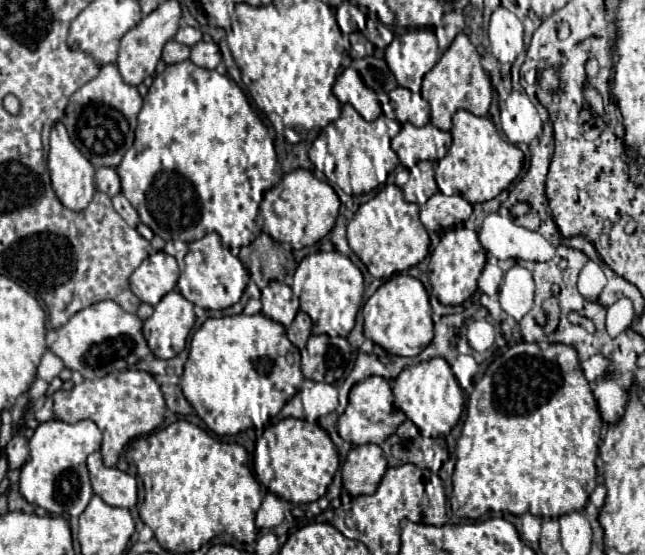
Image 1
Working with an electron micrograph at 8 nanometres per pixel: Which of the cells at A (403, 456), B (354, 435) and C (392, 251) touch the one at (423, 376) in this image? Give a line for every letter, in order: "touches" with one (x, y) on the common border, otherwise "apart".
A: touches (420, 431)
B: touches (400, 408)
C: apart

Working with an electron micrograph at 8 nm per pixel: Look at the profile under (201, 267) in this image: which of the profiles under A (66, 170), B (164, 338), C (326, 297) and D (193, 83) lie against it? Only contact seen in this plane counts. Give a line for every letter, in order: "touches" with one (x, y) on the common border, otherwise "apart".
A: apart
B: touches (184, 296)
C: apart
D: touches (205, 234)

